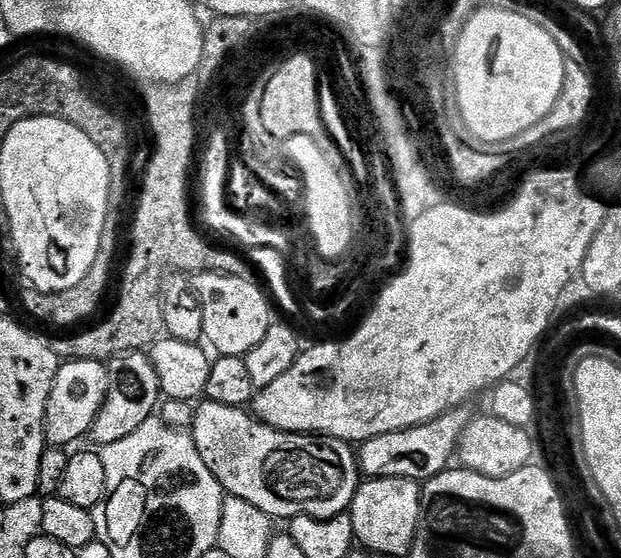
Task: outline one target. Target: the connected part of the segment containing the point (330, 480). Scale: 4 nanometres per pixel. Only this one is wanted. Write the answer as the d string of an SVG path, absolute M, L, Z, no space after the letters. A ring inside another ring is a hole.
M213 400L199 407L192 414L190 435L198 454L202 454L202 462L210 466L210 474L218 478L227 495L252 503L271 518L281 516L284 522L294 516L329 520L351 509L362 473L349 441L319 434L280 432L244 408L222 406Z

